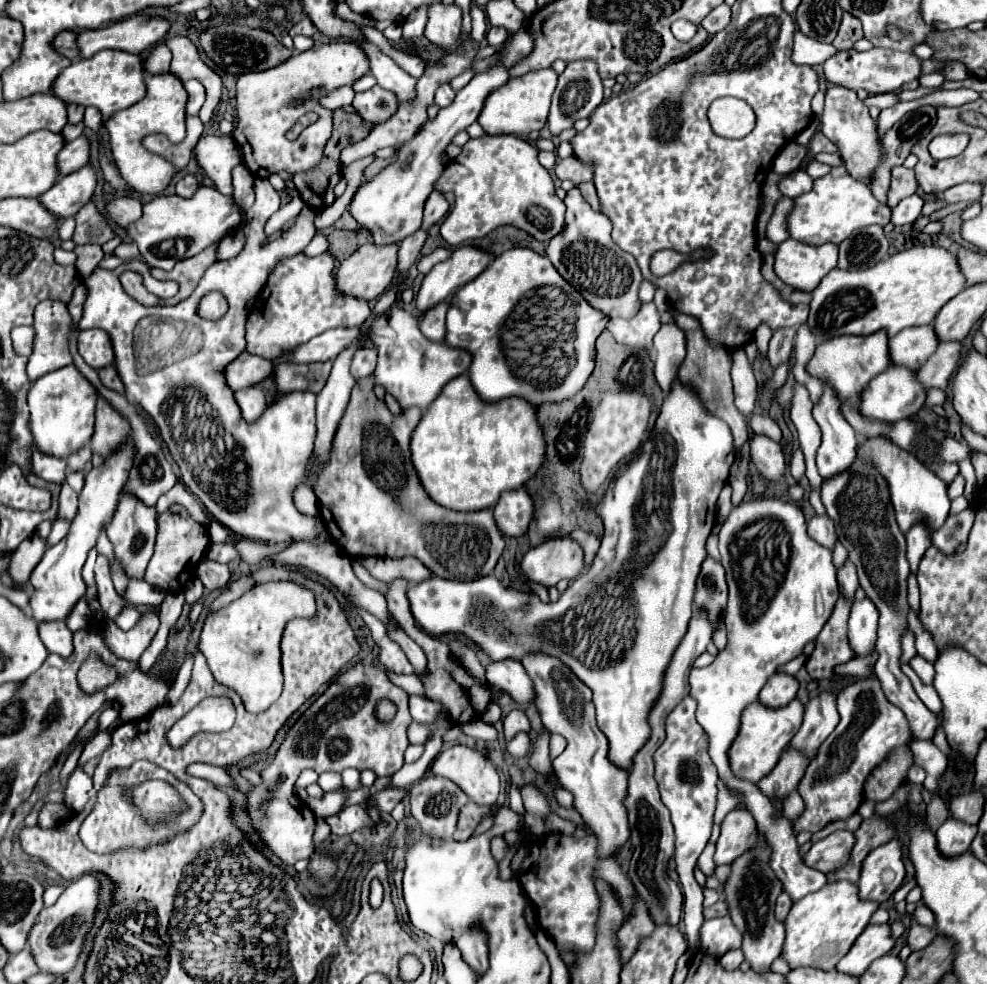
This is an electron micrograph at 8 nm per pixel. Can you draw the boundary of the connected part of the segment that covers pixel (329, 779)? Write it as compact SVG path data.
M321 773L317 785L319 785L323 791L335 791L335 789L343 787L339 773Z

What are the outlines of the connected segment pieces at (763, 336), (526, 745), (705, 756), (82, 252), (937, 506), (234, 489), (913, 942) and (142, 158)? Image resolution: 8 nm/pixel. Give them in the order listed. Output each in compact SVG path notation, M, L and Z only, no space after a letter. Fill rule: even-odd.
M763 324L757 328L757 331L754 334L754 340L758 347L760 354L764 357L767 357L768 354L768 344L772 336L771 329Z
M519 732L516 736L507 744L507 752L517 758L527 755L530 749L529 737L524 732Z
M687 695L667 717L667 739L655 751L655 779L659 783L659 793L663 805L671 813L671 821L675 827L675 863L677 873L681 879L681 889L685 895L683 907L683 923L685 935L689 939L687 955L693 955L699 947L695 941L699 937L699 929L703 925L703 889L693 879L693 869L697 865L699 855L703 853L711 829L713 829L713 813L717 805L717 771L709 757L709 743L707 733L695 719L697 703Z
M79 245L75 247L77 253L77 271L81 273L81 277L87 277L103 259L103 249L101 245Z
M873 437L863 441L859 445L859 451L865 459L873 461L879 473L887 479L901 531L909 531L917 523L925 523L929 525L929 531L937 531L947 521L951 509L951 499L947 497L947 483L943 483L933 471L919 463L911 453L899 449L893 441L885 437Z
M261 177L255 179L255 193L257 201L247 211L247 225L243 229L245 247L233 259L215 261L205 271L197 289L185 301L175 307L145 307L139 301L131 299L119 283L121 271L139 271L143 275L146 289L159 298L174 296L179 287L175 281L157 281L155 277L151 277L147 263L131 259L113 271L95 269L85 279L85 283L89 285L89 295L83 305L79 329L99 327L111 335L115 347L115 367L125 385L125 397L133 405L141 405L153 417L163 441L167 443L175 463L181 469L185 487L201 499L201 503L219 523L229 527L233 533L255 541L311 541L317 535L325 535L325 527L315 517L297 511L293 503L293 491L297 489L297 485L301 485L301 481L305 481L305 469L313 453L315 393L309 391L309 405L305 391L285 395L285 401L281 401L279 405L279 423L247 423L241 417L239 405L235 405L233 391L231 387L227 387L227 379L223 379L223 367L227 367L231 359L237 359L237 355L245 351L245 321L249 303L263 289L269 271L281 257L301 253L317 231L313 225L315 211L303 205L301 213L281 231L279 239L267 243L267 247L261 247L261 241L265 239L263 227L267 219L279 209L279 193L267 179ZM211 289L219 289L229 301L229 311L219 321L205 321L195 315L199 295L205 295L205 291ZM147 315L195 323L203 333L203 347L173 365L167 365L153 373L139 373L133 349L133 331L137 323ZM227 437L233 439L231 449L225 443ZM233 461L239 461L239 469L231 469Z
M913 921L911 927L907 929L907 937L909 937L909 947L913 951L921 951L921 949L925 949L925 947L931 945L933 937L937 937L937 931L929 929L929 927L921 927L921 925L917 925Z
M171 73L147 75L145 83L147 83L147 95L139 103L111 115L111 119L107 121L107 131L111 137L111 149L113 149L115 161L121 169L121 177L137 193L147 193L155 197L155 195L161 195L171 183L171 179L175 177L175 165L157 153L149 153L141 145L141 139L149 133L163 133L171 139L171 143L181 143L185 139L187 91L183 83L179 83L179 79ZM155 171L161 171L163 175L155 175Z

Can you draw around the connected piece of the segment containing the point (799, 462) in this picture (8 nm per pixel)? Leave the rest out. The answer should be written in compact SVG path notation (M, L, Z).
M797 449L793 453L789 467L791 467L791 475L793 475L795 481L801 481L801 477L805 477L805 461L803 461L803 451L801 449Z

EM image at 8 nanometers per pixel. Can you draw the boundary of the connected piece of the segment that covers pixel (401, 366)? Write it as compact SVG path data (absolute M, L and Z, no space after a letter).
M391 305L383 315L379 315L379 319L375 319L375 327L371 327L371 339L367 339L367 345L369 343L373 343L373 347L379 351L374 371L375 387L385 387L385 391L399 401L401 409L419 407L425 411L429 403L437 399L439 391L451 379L455 379L455 375L467 373L467 367L471 365L471 353L427 339L421 335L417 319L397 305Z

